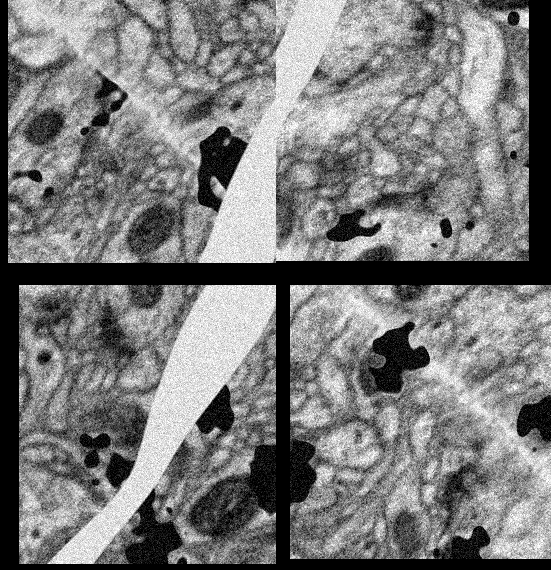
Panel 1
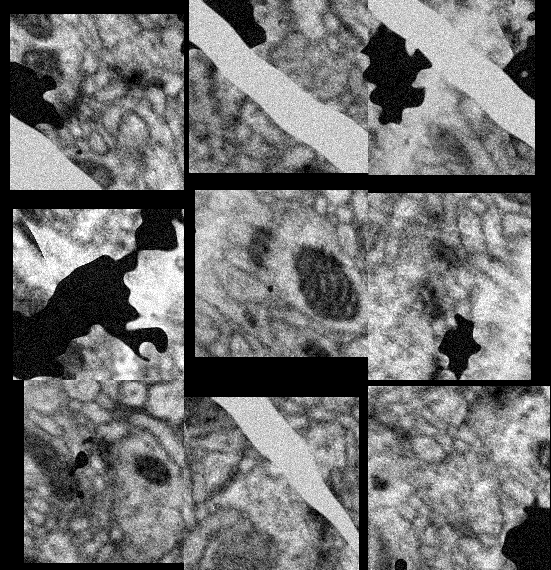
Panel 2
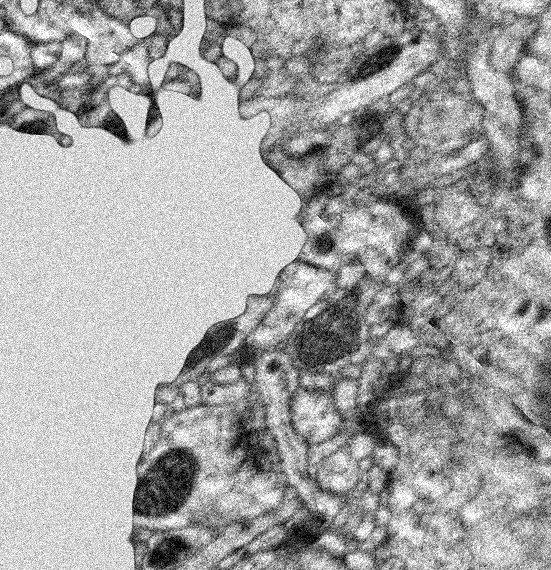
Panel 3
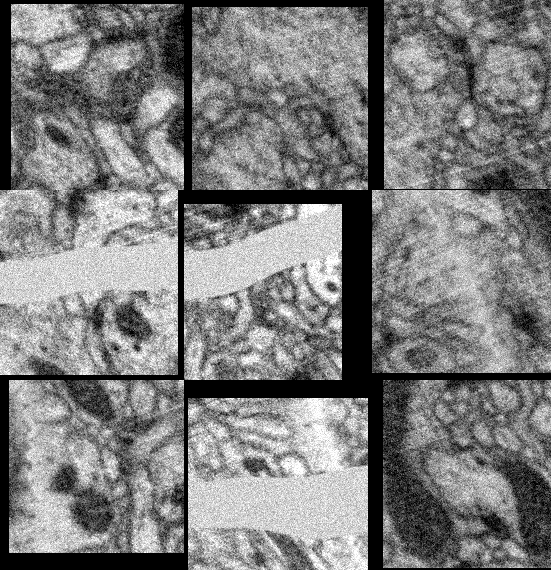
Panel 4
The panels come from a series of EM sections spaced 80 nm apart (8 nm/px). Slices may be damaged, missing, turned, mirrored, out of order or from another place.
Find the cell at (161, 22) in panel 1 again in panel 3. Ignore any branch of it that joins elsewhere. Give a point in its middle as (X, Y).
(109, 0)

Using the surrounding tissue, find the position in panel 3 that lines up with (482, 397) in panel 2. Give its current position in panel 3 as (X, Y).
(424, 209)

